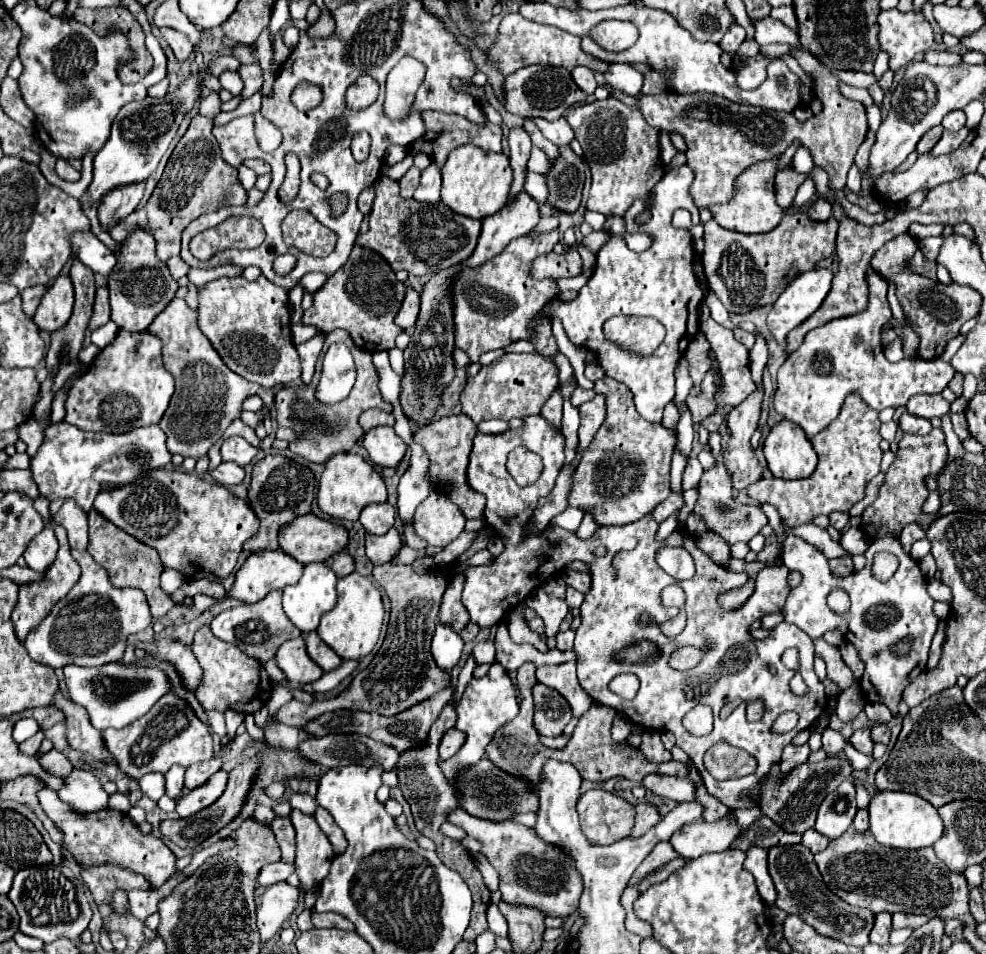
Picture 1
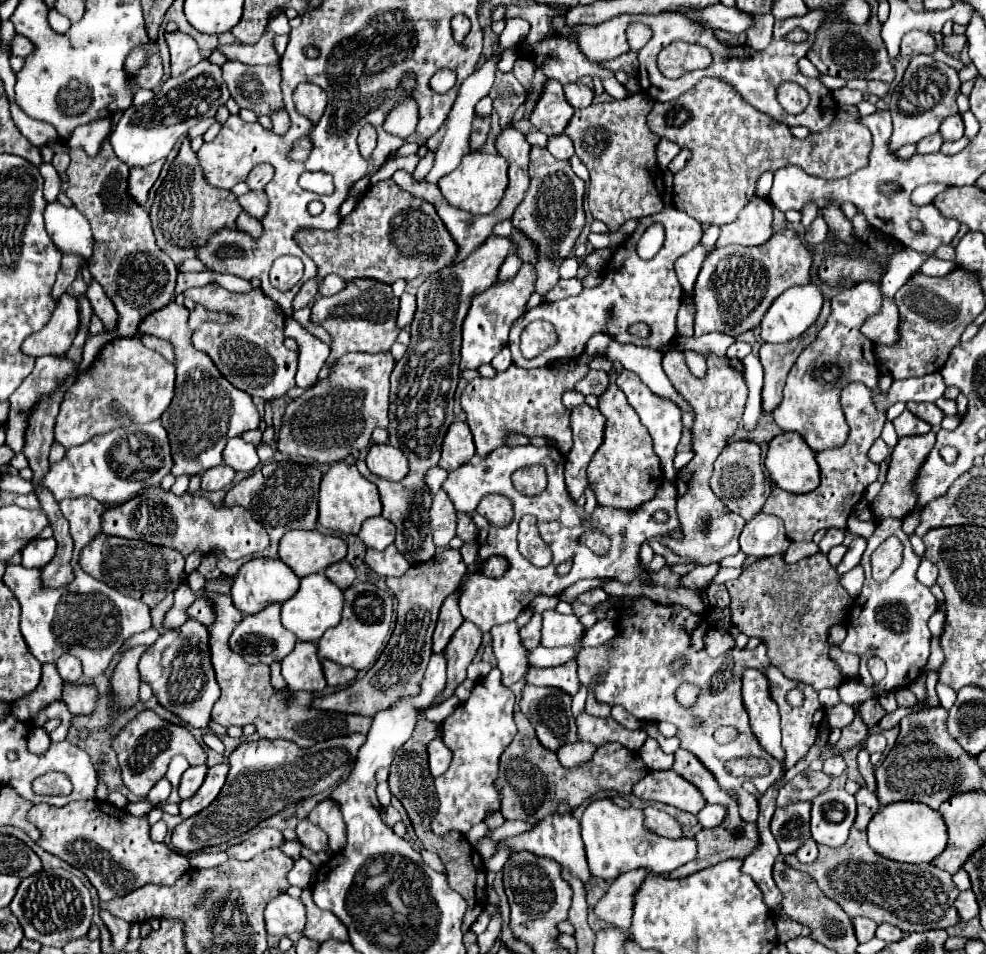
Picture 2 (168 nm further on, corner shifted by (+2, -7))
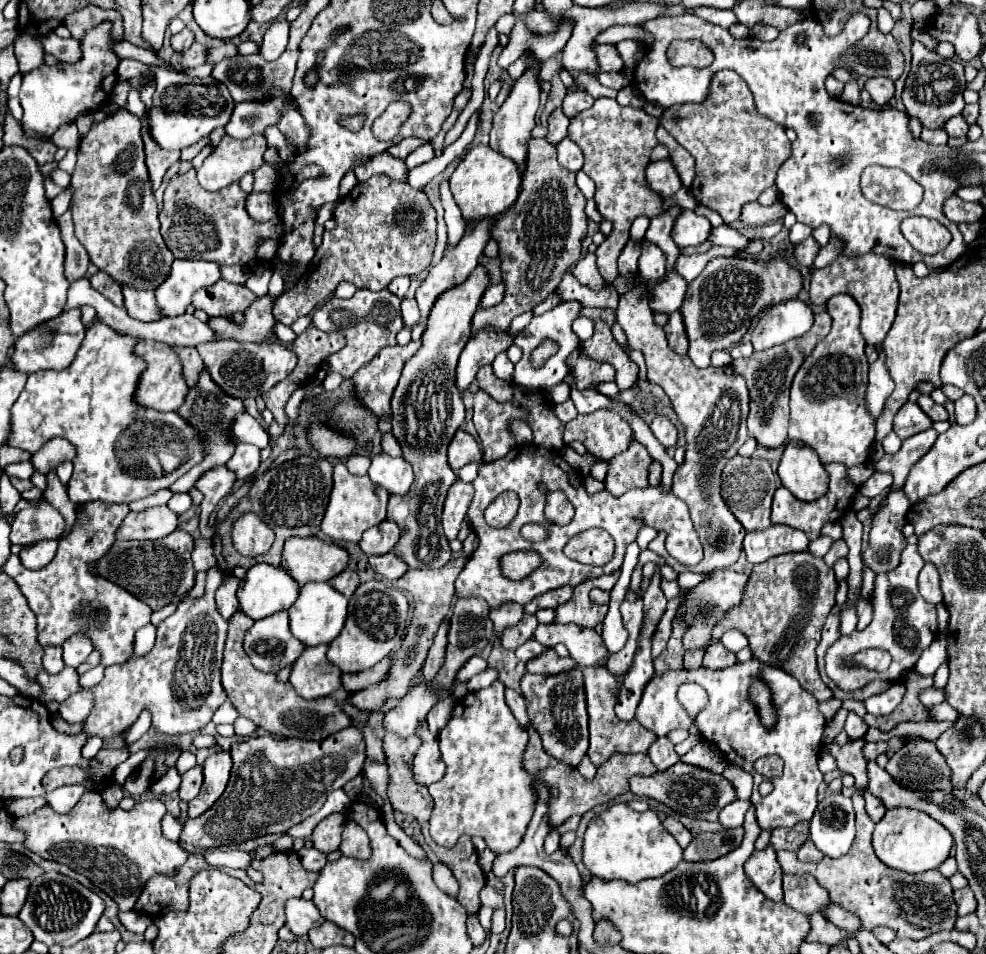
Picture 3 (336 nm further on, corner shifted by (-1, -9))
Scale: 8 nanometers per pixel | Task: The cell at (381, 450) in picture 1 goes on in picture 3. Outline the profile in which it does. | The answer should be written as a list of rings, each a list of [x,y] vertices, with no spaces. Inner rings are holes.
[[[378,454],[372,458],[372,466],[368,472],[370,480],[390,494],[404,496],[412,486],[412,466],[404,458],[392,458],[388,454]]]

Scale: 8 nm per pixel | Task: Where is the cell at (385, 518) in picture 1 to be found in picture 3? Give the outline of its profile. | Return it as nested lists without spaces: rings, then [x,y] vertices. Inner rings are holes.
[[[384,520],[382,524],[364,532],[364,536],[360,540],[360,548],[368,556],[370,554],[388,554],[388,552],[392,552],[398,538],[400,538],[400,530],[398,530],[396,522]]]

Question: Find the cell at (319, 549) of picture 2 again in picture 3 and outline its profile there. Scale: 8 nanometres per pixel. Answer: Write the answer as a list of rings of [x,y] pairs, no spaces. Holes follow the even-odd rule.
[[[290,538],[282,550],[282,566],[300,584],[328,582],[348,564],[348,552],[320,538]]]

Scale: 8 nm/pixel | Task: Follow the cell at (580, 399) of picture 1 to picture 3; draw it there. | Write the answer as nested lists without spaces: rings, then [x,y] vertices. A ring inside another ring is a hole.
[[[566,400],[566,402],[562,402],[562,404],[556,404],[556,410],[558,410],[558,420],[560,422],[570,422],[570,420],[574,420],[576,416],[578,416],[578,412],[576,412],[576,408],[574,408],[574,404],[572,404],[572,400]]]

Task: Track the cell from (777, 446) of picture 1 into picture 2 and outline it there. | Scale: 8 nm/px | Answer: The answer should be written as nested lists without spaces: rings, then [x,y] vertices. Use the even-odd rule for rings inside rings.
[[[785,432],[769,442],[767,472],[771,480],[787,492],[811,492],[819,486],[819,466],[815,454],[797,432]]]

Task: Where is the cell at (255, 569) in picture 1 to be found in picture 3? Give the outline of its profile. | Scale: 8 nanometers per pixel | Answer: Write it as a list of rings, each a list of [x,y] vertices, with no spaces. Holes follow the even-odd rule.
[[[254,564],[238,586],[242,612],[252,620],[266,618],[274,612],[288,610],[298,598],[300,586],[280,566]]]

